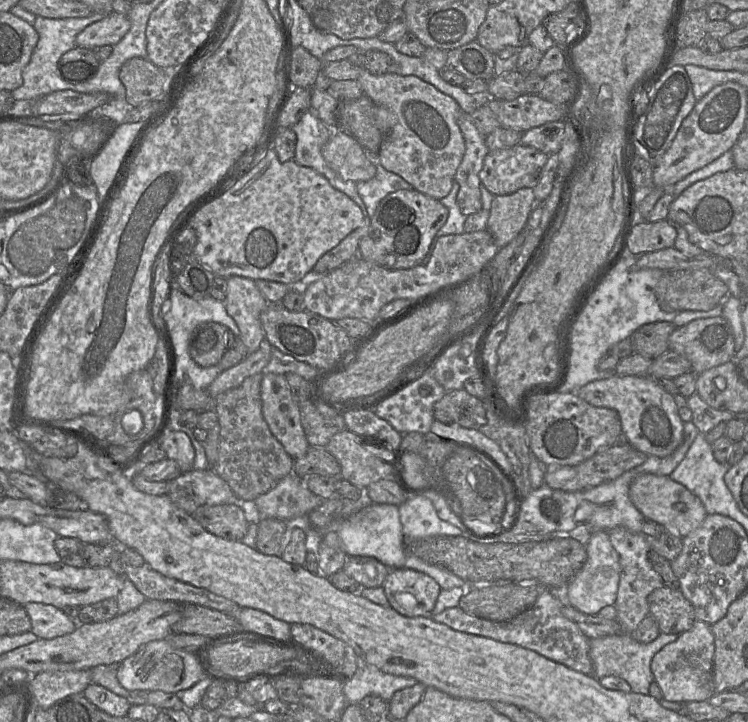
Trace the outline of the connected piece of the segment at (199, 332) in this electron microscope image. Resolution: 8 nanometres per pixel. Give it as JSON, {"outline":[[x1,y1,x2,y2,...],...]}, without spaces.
{"outline":[[216,322,198,324,190,334,189,354,201,367,217,365,235,340,234,333]]}

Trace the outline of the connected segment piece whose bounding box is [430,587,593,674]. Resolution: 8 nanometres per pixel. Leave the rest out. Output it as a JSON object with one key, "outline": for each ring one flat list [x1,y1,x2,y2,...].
{"outline":[[542,588,534,604,508,621,496,622,472,616,460,607,447,608,439,614,430,616,433,621,450,628,473,635,487,637,503,643,512,643,561,663,583,674,593,674,589,656,589,640,576,623,561,613,562,603,551,593,550,588]]}

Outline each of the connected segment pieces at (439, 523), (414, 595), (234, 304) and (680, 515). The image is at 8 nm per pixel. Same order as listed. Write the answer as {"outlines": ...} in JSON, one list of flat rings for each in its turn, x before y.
{"outlines":[[[410,494,399,506,399,516,406,536,459,536,463,533,456,526,441,520,433,503,423,495]],[[407,568,390,569,382,588,389,606,407,617,430,616,441,591,434,579]],[[240,276,228,277,224,305,240,329,240,339,247,347,248,353,255,352,265,338,260,315,270,305,255,281]],[[651,473,636,477,629,487,629,497,643,516,663,526,669,532,684,537,698,528,708,515,702,501,682,484,669,476]]]}

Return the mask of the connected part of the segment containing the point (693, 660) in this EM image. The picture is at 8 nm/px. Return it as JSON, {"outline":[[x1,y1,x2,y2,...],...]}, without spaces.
{"outline":[[695,621,693,626,681,633,678,638,661,648,652,658,650,669,654,682,659,686,662,698,678,703,705,701,715,694,713,681,714,637,711,625,703,621]]}

